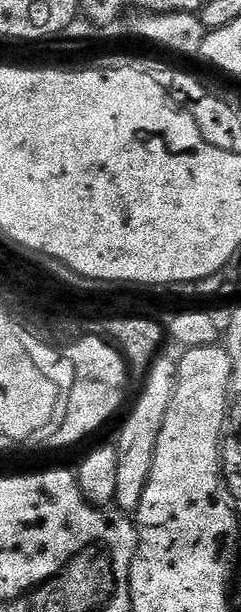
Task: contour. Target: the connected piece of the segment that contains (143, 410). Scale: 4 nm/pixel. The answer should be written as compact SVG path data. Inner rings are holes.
M158 356L149 367L144 378L145 390L141 398L133 405L121 434L115 438L119 455L119 475L115 475L115 495L113 501L122 513L136 514L139 503L143 503L143 491L147 487L147 479L151 475L151 463L155 459L155 447L159 443L159 431L163 427L163 419L167 419L167 407L171 407L171 395L175 395L177 382L177 361L174 358Z

